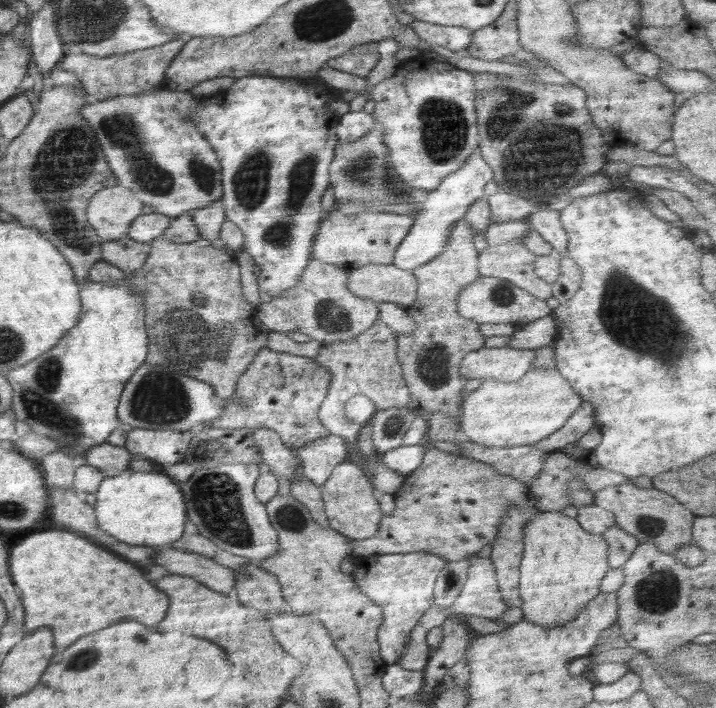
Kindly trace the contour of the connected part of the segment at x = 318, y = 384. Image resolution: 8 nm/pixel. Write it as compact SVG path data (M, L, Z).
M268 347L262 348L237 383L235 400L242 400L239 405L244 406L236 406L233 401L223 400L223 404L230 411L227 418L194 426L192 430L197 435L206 426L225 429L269 428L280 436L292 456L298 459L298 454L304 446L330 435L328 429L320 422L318 412L321 403L326 399L331 378L332 374L328 369L314 361L314 357L296 356L276 352Z

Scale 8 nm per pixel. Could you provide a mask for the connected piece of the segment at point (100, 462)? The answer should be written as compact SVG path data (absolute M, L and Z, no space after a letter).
M106 442L92 446L81 460L86 465L99 468L106 477L110 477L131 469L130 463L134 458L126 448Z

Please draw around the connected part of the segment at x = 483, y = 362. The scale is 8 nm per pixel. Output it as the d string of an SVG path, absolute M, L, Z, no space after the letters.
M480 347L464 356L459 366L460 373L463 377L484 382L518 381L530 371L534 356L534 349Z

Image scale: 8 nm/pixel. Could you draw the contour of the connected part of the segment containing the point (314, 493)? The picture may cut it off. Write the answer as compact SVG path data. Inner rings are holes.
M302 464L294 467L294 475L290 481L290 494L304 504L305 508L308 508L316 524L330 527L322 502L322 489L312 483L311 479L304 478Z

